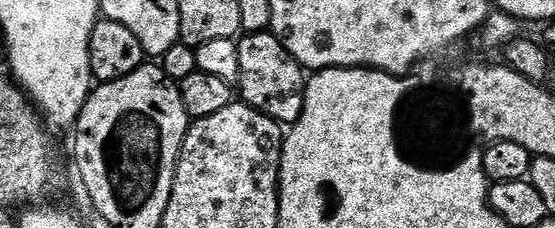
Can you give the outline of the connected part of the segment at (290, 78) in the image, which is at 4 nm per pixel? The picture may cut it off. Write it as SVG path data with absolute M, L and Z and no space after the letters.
M270 31L243 34L237 40L237 45L240 77L236 87L240 92L241 102L255 107L260 113L275 119L277 123L295 123L302 116L306 100L308 79L304 74L304 68L286 52L285 43L281 43Z

